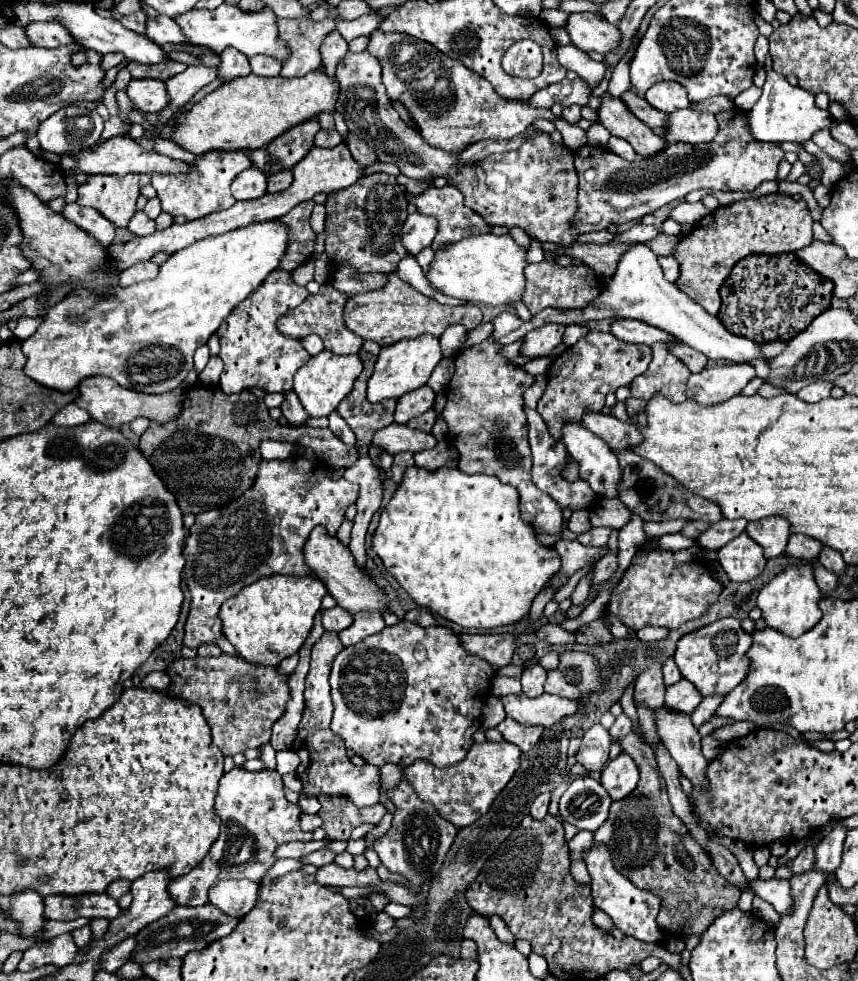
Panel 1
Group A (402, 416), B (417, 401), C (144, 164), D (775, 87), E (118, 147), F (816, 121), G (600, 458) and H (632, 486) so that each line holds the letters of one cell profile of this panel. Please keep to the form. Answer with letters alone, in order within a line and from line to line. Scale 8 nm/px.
A B
C E
D F
G
H

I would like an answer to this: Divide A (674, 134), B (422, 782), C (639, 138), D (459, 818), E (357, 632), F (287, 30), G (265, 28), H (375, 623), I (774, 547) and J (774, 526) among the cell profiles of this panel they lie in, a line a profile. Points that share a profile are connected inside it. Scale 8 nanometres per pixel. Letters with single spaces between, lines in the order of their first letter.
A
B D
C
E H
F
G
I J

